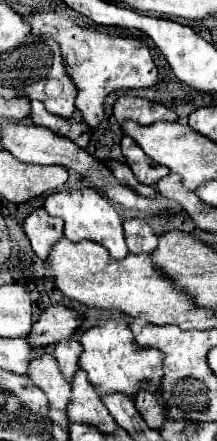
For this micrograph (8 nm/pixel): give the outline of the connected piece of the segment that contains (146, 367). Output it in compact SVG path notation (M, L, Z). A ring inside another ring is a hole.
M102 320L98 326L90 326L82 332L80 344L84 346L84 352L80 356L78 366L86 370L88 382L96 388L98 394L110 394L110 392L122 392L128 396L134 396L138 392L140 382L148 380L152 388L160 386L162 380L162 352L158 348L154 350L136 350L132 330L128 322L124 320Z

